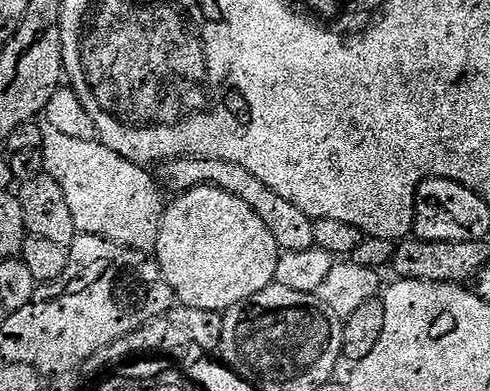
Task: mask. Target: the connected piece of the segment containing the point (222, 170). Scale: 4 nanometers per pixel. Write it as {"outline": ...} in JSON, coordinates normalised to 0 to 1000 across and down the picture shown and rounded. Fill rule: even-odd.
{"outline":[[[359,402],[355,412],[331,414],[322,432],[322,471],[335,486],[341,481],[349,499],[384,494],[388,483],[400,483],[412,473],[437,473],[441,483],[492,509],[492,519],[508,519],[508,529],[516,529],[516,540],[537,563],[541,581],[549,581],[557,611],[569,624],[576,645],[596,647],[645,634],[645,568],[637,558],[624,555],[614,540],[606,540],[606,529],[598,529],[598,519],[573,509],[565,499],[565,488],[549,488],[549,478],[541,478],[541,468],[533,468],[533,458],[508,448],[508,437],[500,437],[500,427],[484,427],[484,417],[459,417],[424,402]]]}

